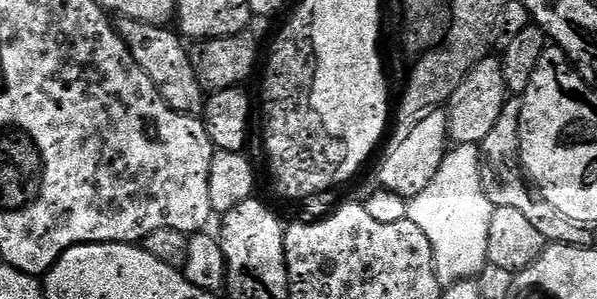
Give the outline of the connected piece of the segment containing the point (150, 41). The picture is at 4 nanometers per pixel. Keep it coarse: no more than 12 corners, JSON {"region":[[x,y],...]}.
{"region":[[168,26],[115,27],[170,108],[203,115],[206,91]]}

